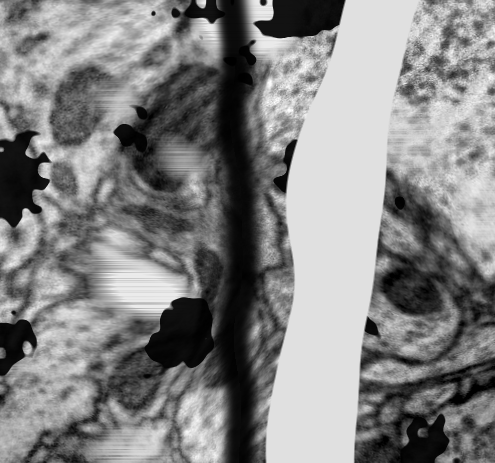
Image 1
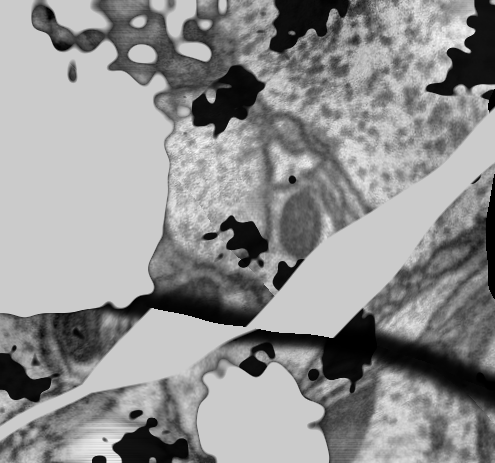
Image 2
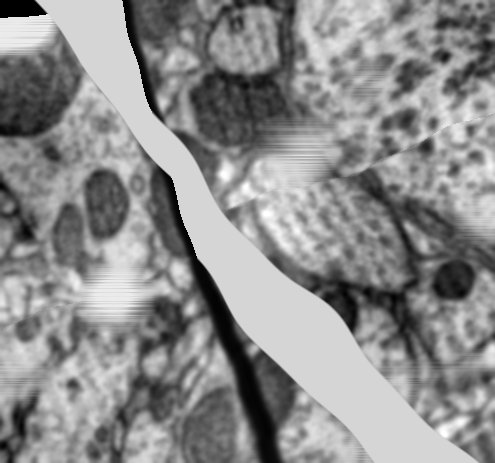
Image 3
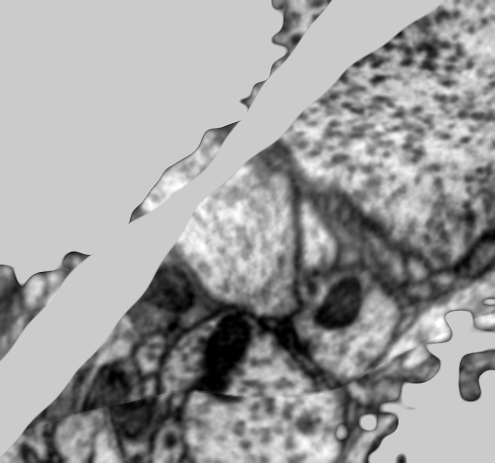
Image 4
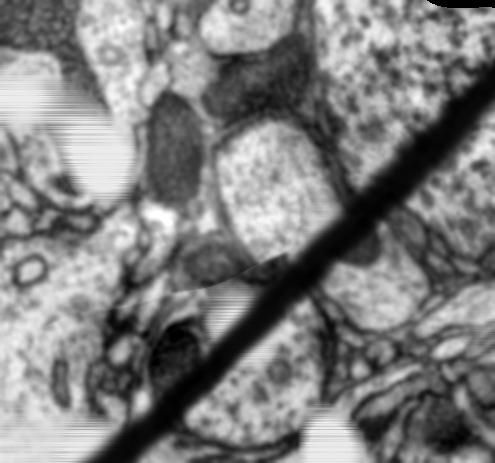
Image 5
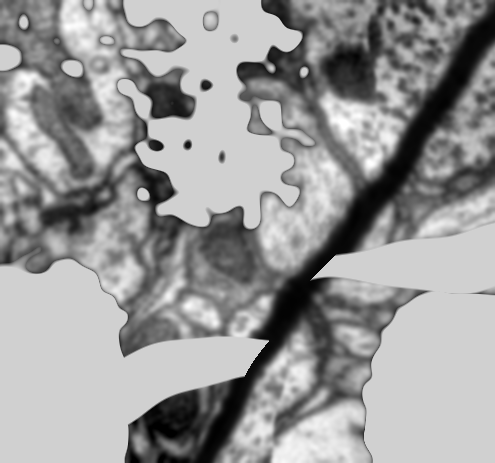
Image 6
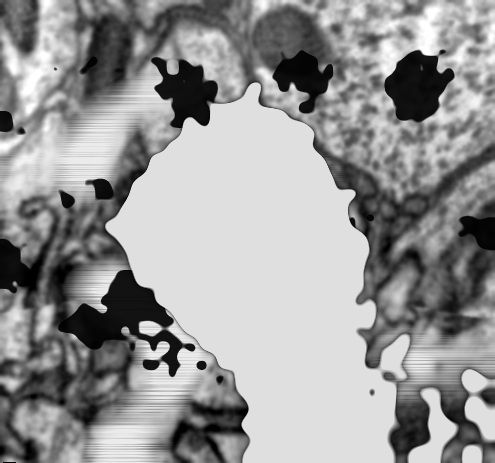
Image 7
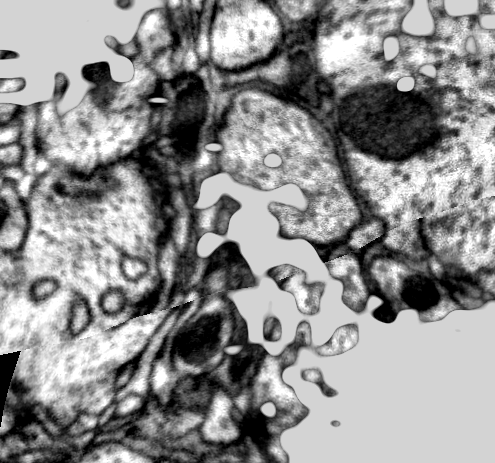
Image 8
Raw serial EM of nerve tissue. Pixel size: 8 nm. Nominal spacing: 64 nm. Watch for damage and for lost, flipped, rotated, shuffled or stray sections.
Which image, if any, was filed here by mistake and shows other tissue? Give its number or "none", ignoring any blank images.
none

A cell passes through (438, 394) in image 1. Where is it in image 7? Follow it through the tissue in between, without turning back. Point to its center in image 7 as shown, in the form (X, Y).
(394, 298)

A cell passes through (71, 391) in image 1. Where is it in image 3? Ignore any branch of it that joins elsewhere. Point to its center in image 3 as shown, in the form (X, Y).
(148, 441)

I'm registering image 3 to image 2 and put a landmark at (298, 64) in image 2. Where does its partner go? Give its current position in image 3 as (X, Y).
(375, 149)

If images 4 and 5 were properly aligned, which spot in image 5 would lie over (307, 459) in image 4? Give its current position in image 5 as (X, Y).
(281, 411)

